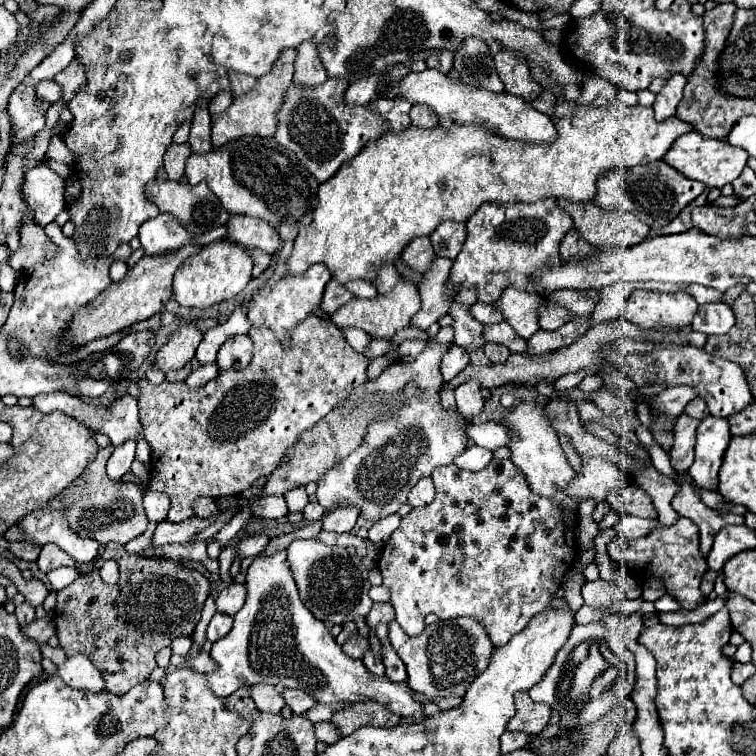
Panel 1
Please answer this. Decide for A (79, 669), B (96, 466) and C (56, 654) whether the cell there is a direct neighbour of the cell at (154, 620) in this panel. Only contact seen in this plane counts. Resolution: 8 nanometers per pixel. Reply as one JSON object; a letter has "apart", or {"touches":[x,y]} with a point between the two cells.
{"A":{"touches":[93,665]},"B":{"touches":[116,543]},"C":{"touches":[63,649]}}

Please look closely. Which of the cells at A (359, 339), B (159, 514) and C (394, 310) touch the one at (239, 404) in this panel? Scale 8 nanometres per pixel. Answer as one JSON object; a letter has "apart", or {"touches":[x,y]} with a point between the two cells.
{"A":{"touches":[348,342]},"B":{"touches":[166,495]},"C":{"touches":[334,322]}}

